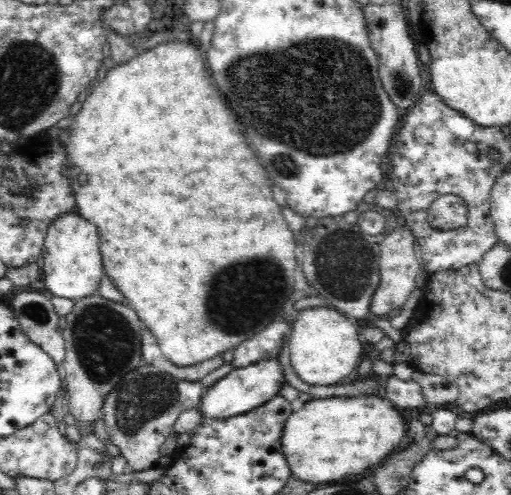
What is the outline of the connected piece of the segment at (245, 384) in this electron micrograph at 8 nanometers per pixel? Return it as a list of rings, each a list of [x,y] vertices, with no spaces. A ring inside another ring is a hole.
[[[279,358],[264,359],[262,362],[245,368],[233,369],[225,378],[221,378],[212,386],[205,388],[198,408],[201,415],[209,419],[225,419],[247,414],[247,412],[267,404],[275,396],[279,396],[283,383],[285,383],[285,376],[283,368],[279,365]]]

